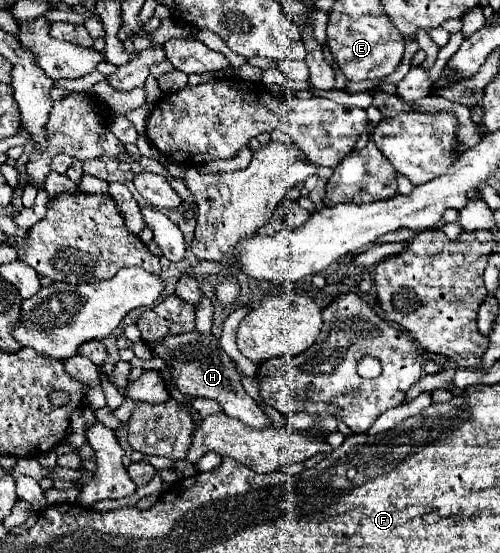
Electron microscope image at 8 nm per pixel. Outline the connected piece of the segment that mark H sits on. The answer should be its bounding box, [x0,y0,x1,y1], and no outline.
[150,330,272,430]

